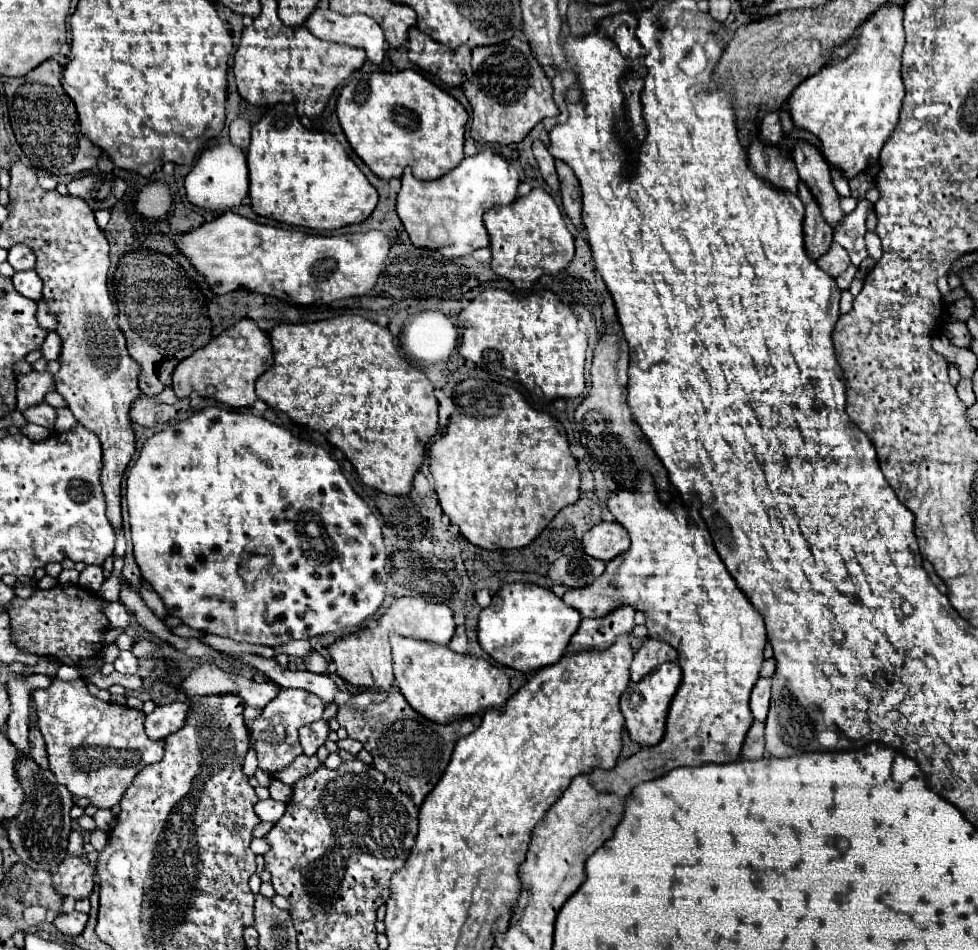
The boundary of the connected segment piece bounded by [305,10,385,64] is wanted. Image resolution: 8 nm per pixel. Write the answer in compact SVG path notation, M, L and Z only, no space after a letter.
M315 10L307 18L305 26L321 40L363 48L373 64L381 64L385 58L385 36L381 26L371 16L343 16L333 10Z

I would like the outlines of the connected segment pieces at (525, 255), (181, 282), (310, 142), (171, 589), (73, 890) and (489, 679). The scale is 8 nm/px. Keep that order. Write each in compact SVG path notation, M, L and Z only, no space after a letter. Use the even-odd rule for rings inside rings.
M533 188L509 206L487 210L483 222L491 236L493 272L511 280L517 288L531 288L543 274L563 272L575 256L575 236L567 230L555 200L541 188Z
M149 248L129 250L121 256L113 288L119 308L119 328L127 338L129 356L141 366L139 388L147 396L157 396L171 386L175 366L211 340L211 320L205 298L199 284L189 278L171 256Z
M275 104L267 114L253 126L251 144L247 150L249 162L249 198L257 214L285 222L291 226L305 226L311 230L337 230L349 224L357 224L369 218L377 206L377 190L359 170L359 166L349 158L345 148L329 132L307 130L295 112L293 104Z
M203 408L191 418L175 422L165 430L153 434L141 448L137 462L131 466L127 476L127 506L133 536L135 560L141 568L141 576L161 596L171 616L181 618L183 624L199 632L209 632L239 642L253 642L277 648L291 640L309 640L327 632L339 632L349 626L359 626L371 618L385 600L385 582L389 578L389 564L379 520L371 508L353 492L347 478L341 474L339 464L321 446L305 442L293 436L287 428L271 424L265 418L245 412L233 412L225 408ZM305 512L305 546L297 530L297 516Z
M67 856L53 874L53 886L61 896L73 896L75 900L87 898L93 890L95 868L87 856Z
M393 634L391 636L393 648L393 668L395 668L395 682L409 702L409 706L433 720L437 724L447 724L453 718L475 716L487 710L501 712L509 700L509 678L497 666L483 658L463 656L447 646L429 644L415 638L403 638Z

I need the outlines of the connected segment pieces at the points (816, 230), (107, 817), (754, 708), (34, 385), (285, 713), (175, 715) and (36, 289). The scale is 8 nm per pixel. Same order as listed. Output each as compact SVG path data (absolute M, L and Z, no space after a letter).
M799 182L799 198L805 204L805 222L803 222L803 232L805 232L805 248L813 260L817 256L825 254L829 250L829 244L833 242L833 228L831 224L821 216L821 208L815 200L815 196L809 192L809 186L805 182Z
M99 810L99 812L93 816L93 820L95 820L97 828L103 830L103 832L107 832L107 834L109 834L111 828L115 826L115 816L113 816L111 810Z
M759 678L751 692L751 712L757 720L767 718L769 700L771 700L771 678Z
M51 372L17 374L17 410L25 412L45 400L49 392L55 392L55 378Z
M281 688L277 698L273 698L265 708L259 718L253 720L251 730L255 738L255 752L259 758L259 768L265 772L277 772L283 770L287 764L291 764L299 754L303 754L297 730L303 724L311 724L315 720L321 720L325 712L325 704L319 696L313 696L307 690L295 690L295 688Z
M173 702L173 704L157 706L151 714L147 714L147 720L145 720L147 736L157 740L177 732L185 724L189 708L191 708L189 702Z
M35 270L15 272L13 286L25 298L31 298L31 300L39 300L41 298L41 278L39 278L39 274Z

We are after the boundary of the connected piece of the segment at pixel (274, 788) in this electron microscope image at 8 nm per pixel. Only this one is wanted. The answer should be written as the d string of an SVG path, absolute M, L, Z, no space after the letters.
M271 778L269 794L271 794L271 798L275 798L275 800L287 802L287 800L289 800L289 796L291 796L291 786L283 784L283 782L281 782L281 780L277 780L277 778Z

